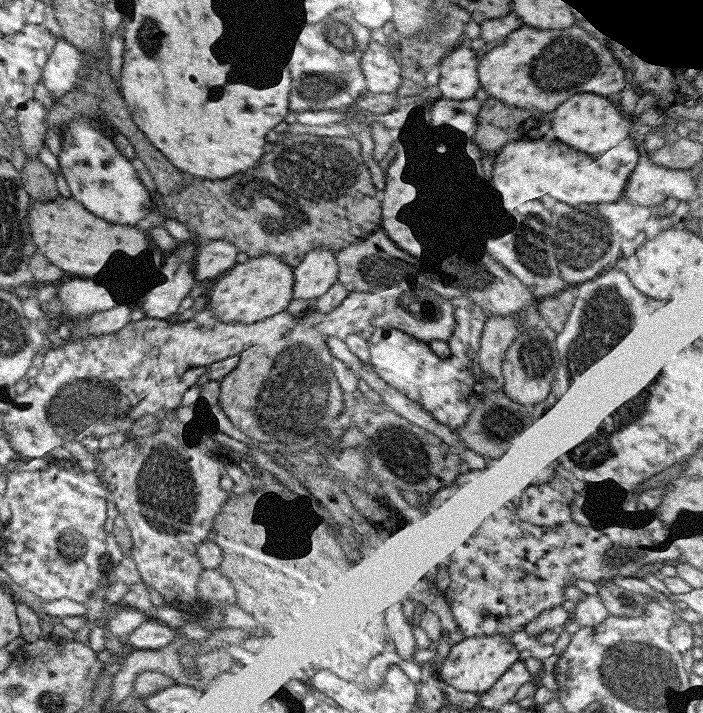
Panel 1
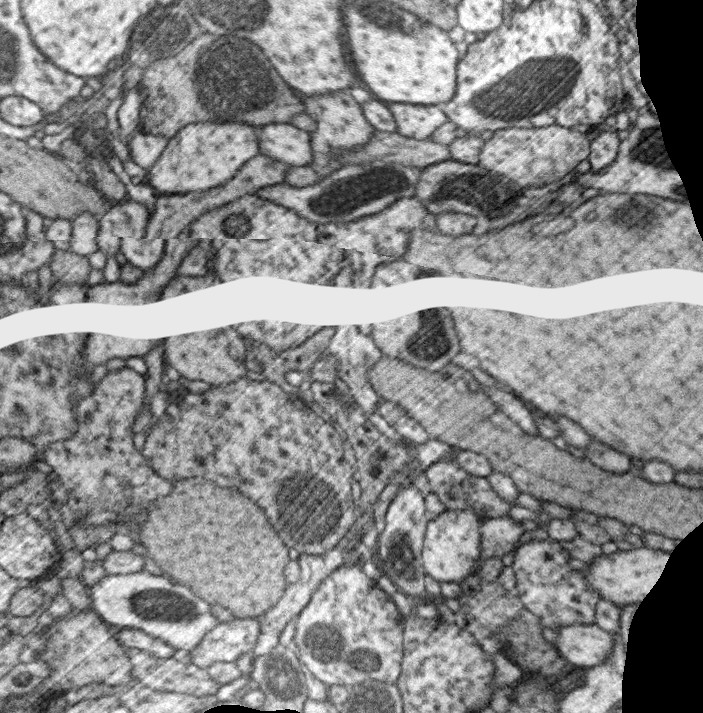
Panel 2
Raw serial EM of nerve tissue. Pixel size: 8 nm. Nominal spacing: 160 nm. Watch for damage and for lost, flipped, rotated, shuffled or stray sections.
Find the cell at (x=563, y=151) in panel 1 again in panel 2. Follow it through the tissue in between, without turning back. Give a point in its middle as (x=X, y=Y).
(x=410, y=62)

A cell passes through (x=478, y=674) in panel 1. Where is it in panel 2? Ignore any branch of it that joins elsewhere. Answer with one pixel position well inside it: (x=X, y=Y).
(x=450, y=547)

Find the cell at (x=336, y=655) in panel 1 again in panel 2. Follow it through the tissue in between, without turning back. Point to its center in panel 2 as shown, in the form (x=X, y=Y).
(x=222, y=546)

